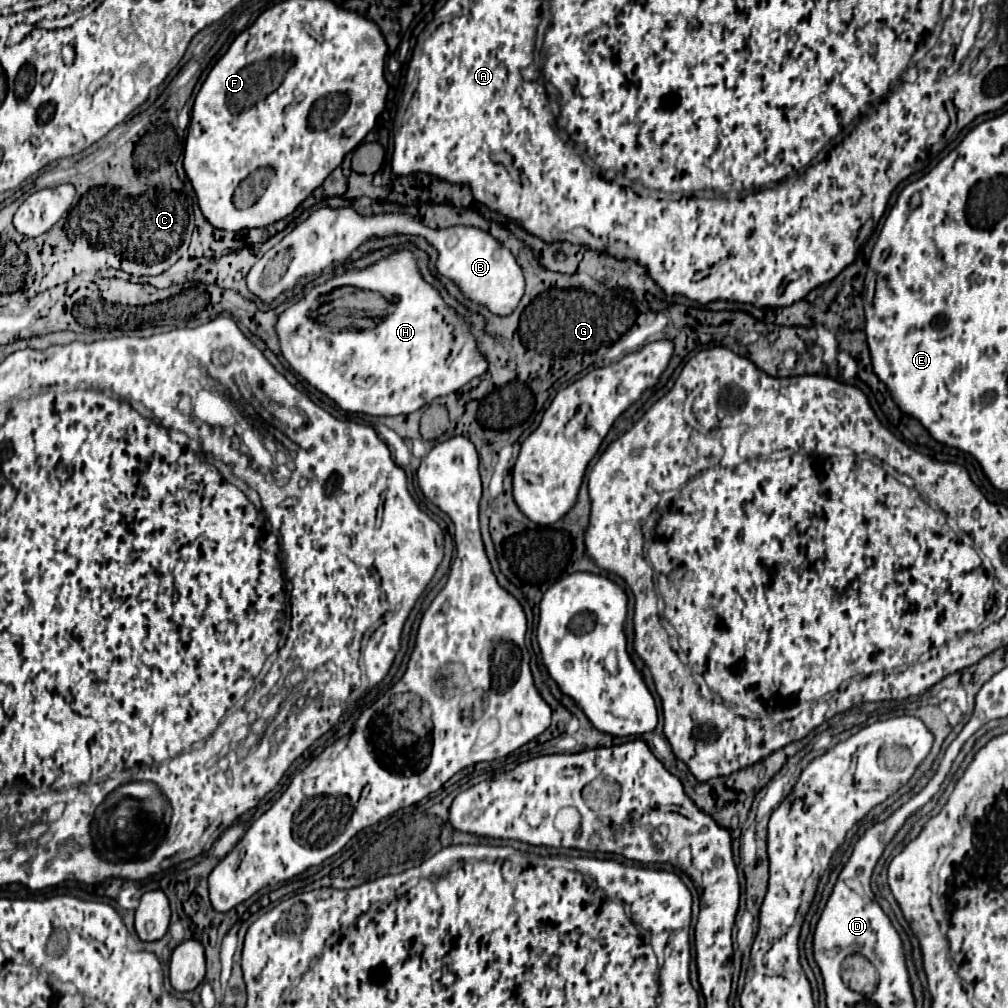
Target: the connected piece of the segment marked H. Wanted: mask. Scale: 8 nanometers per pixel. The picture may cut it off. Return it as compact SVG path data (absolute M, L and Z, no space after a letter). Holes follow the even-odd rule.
M394 250L388 256L382 256L378 262L360 268L360 270L346 270L340 276L332 276L328 282L314 286L308 290L294 306L286 308L276 320L276 334L280 340L282 356L288 364L314 388L324 392L332 398L342 410L348 412L362 412L370 416L398 416L410 414L430 404L438 396L446 396L450 392L460 390L472 378L482 376L488 370L486 356L478 350L478 342L470 332L466 320L450 308L440 290L426 282L420 274L418 260L410 250ZM340 286L356 286L360 290L376 290L384 296L400 296L392 314L384 317L375 329L362 332L326 332L320 330L314 322L310 322L310 314L318 308L318 296L332 292Z

